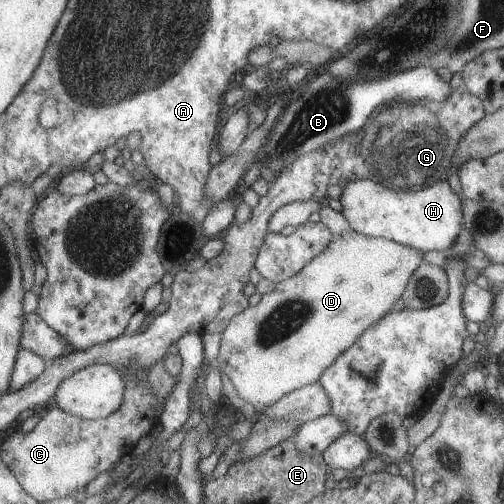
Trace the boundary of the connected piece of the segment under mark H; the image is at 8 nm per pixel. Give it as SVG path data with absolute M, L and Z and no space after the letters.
M357 179L347 182L342 187L339 202L342 206L340 213L345 217L351 230L369 237L385 238L421 252L441 250L447 253L449 246L455 242L457 234L462 230L461 200L453 193L447 180L433 182L431 186L425 186L425 188L395 190L385 188L369 179Z

